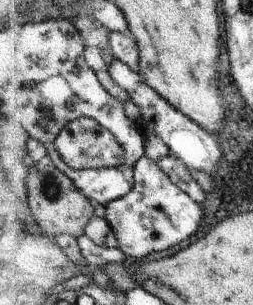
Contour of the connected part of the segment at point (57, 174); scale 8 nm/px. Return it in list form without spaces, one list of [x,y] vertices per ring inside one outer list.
[[[47,158],[32,159],[29,179],[26,181],[29,185],[30,208],[41,224],[41,228],[47,234],[55,235],[69,234],[76,239],[85,236],[87,224],[95,217],[95,202],[89,196],[85,196],[73,182],[69,175],[61,170],[52,160]]]

